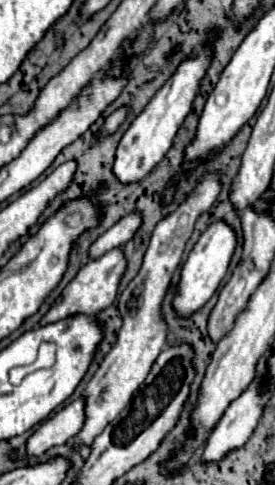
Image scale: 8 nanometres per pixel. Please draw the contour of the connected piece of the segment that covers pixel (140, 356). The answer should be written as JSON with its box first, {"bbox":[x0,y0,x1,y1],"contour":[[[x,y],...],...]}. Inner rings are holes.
{"bbox":[76,174,220,446],"contour":[[[204,174],[200,184],[188,196],[188,200],[182,202],[174,214],[170,214],[168,218],[164,218],[156,226],[140,272],[126,286],[126,290],[120,294],[118,310],[120,310],[120,316],[122,316],[124,324],[122,324],[122,330],[118,334],[116,346],[106,354],[106,358],[102,360],[100,368],[96,370],[96,374],[92,376],[92,380],[88,382],[88,386],[82,394],[82,398],[86,402],[86,406],[84,406],[84,418],[86,420],[84,420],[84,426],[82,426],[80,434],[76,434],[76,444],[78,446],[90,446],[94,442],[94,438],[100,436],[102,430],[124,410],[124,406],[128,406],[128,402],[132,400],[132,394],[136,392],[136,388],[148,376],[148,370],[152,368],[152,362],[164,350],[168,328],[162,322],[160,304],[162,304],[164,294],[170,286],[172,274],[182,260],[184,246],[186,246],[186,242],[188,242],[188,238],[194,230],[194,224],[196,224],[198,216],[202,212],[210,210],[212,204],[216,202],[218,194],[220,194],[220,182],[218,180],[220,180],[218,174]]]}

